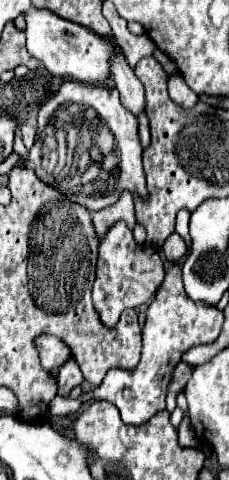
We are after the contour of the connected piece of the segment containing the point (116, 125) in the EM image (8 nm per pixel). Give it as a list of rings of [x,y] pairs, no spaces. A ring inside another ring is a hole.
[[[66,80],[61,86],[54,90],[54,95],[48,98],[46,102],[41,104],[37,117],[37,141],[34,142],[33,148],[29,150],[29,162],[35,166],[37,176],[57,188],[65,198],[85,206],[89,212],[97,212],[103,210],[107,206],[113,206],[119,196],[123,194],[123,190],[129,190],[131,194],[137,194],[141,200],[149,198],[149,192],[145,188],[145,172],[143,172],[143,162],[141,162],[141,144],[139,144],[139,136],[137,136],[137,118],[133,118],[133,114],[129,114],[119,100],[119,94],[115,88],[101,88],[101,86],[91,86],[91,84],[81,84],[72,80]],[[69,104],[80,104],[93,108],[99,118],[107,124],[107,128],[113,132],[115,136],[115,154],[111,154],[113,166],[89,166],[89,168],[77,168],[77,166],[69,166],[67,170],[57,170],[57,172],[49,172],[43,162],[41,156],[41,134],[45,130],[55,111]]]

